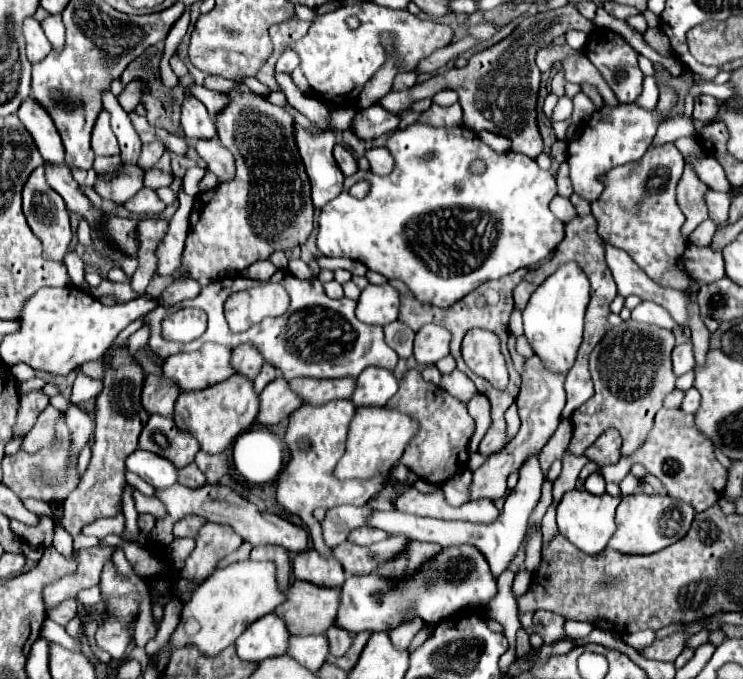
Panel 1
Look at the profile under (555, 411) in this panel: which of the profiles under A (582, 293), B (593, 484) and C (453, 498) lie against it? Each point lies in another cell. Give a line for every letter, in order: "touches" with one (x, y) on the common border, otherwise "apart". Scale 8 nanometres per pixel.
A: touches (549, 366)
B: apart
C: touches (470, 486)

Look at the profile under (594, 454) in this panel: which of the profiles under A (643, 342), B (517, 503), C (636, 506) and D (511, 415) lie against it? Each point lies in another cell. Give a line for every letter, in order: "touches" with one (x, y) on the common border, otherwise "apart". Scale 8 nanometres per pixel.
A: touches (602, 434)
B: apart
C: apart
D: apart

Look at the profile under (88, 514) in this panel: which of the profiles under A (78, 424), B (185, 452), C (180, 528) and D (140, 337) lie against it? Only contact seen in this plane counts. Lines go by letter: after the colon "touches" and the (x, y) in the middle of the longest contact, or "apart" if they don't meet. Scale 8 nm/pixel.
A: touches (94, 429)
B: touches (142, 430)
C: apart
D: touches (129, 346)

